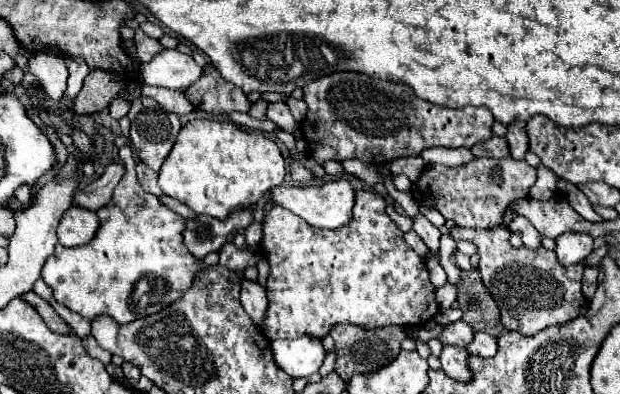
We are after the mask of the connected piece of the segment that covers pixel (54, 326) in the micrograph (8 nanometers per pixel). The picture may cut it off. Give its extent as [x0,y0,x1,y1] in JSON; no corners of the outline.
[21,292,73,334]

